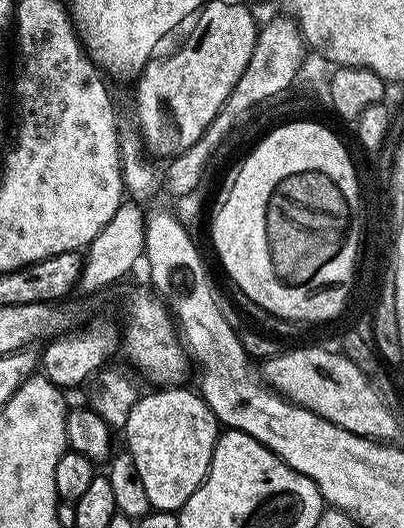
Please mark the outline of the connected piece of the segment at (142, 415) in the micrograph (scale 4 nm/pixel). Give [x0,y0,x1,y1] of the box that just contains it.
[121,385,221,511]

